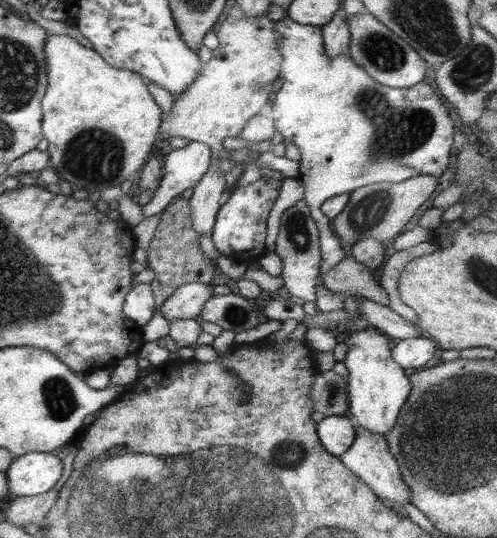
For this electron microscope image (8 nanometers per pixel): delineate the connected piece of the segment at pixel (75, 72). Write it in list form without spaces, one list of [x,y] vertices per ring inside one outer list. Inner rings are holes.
[[[47,34],[46,43],[44,44],[44,54],[47,66],[48,88],[40,101],[42,135],[49,143],[46,148],[46,152],[48,153],[48,163],[57,177],[67,181],[70,185],[79,185],[82,190],[86,190],[89,193],[95,190],[109,189],[113,186],[119,187],[123,181],[127,181],[127,179],[132,179],[131,177],[134,178],[137,176],[148,159],[148,156],[154,151],[154,138],[157,138],[157,129],[159,129],[159,124],[161,123],[161,110],[157,104],[153,102],[153,98],[151,98],[149,92],[147,92],[145,79],[127,69],[119,69],[118,67],[107,65],[95,51],[81,46],[75,39],[62,34]]]

